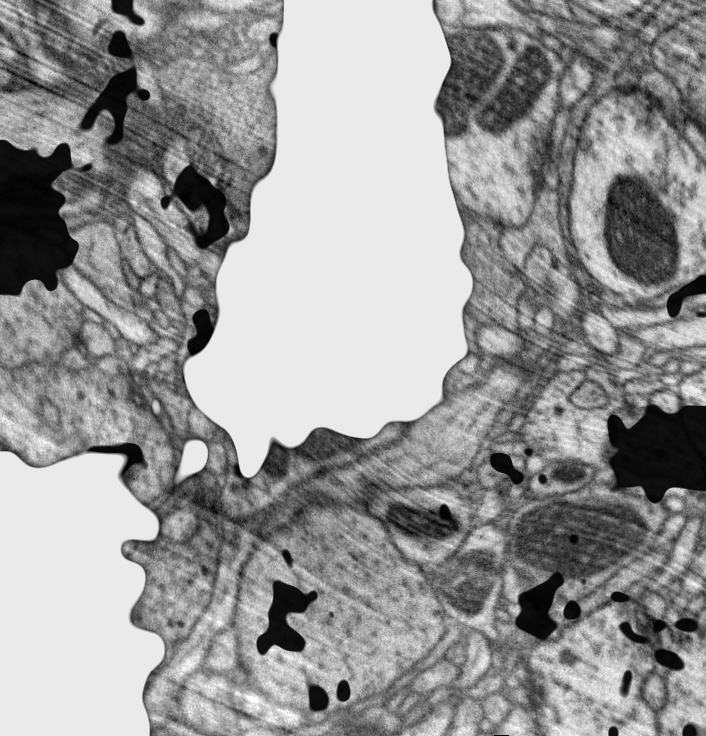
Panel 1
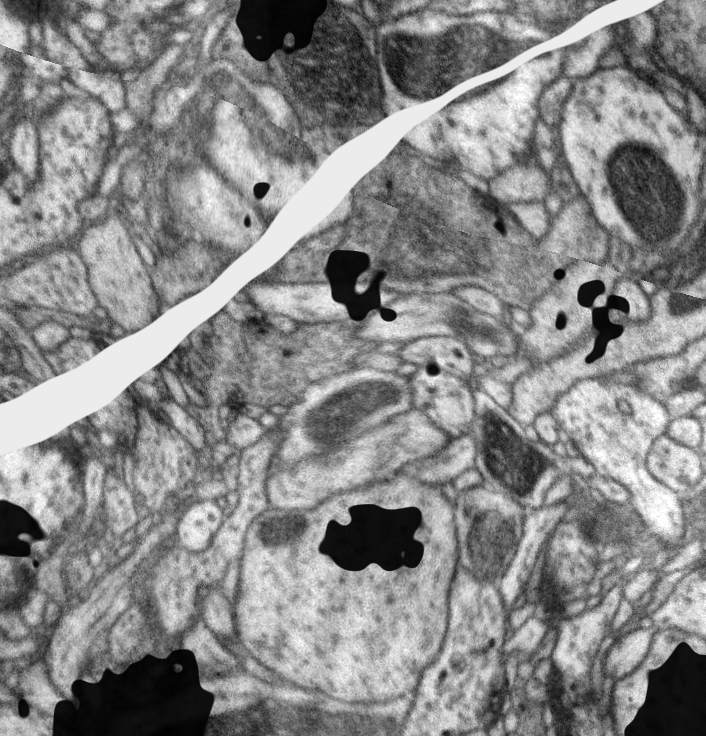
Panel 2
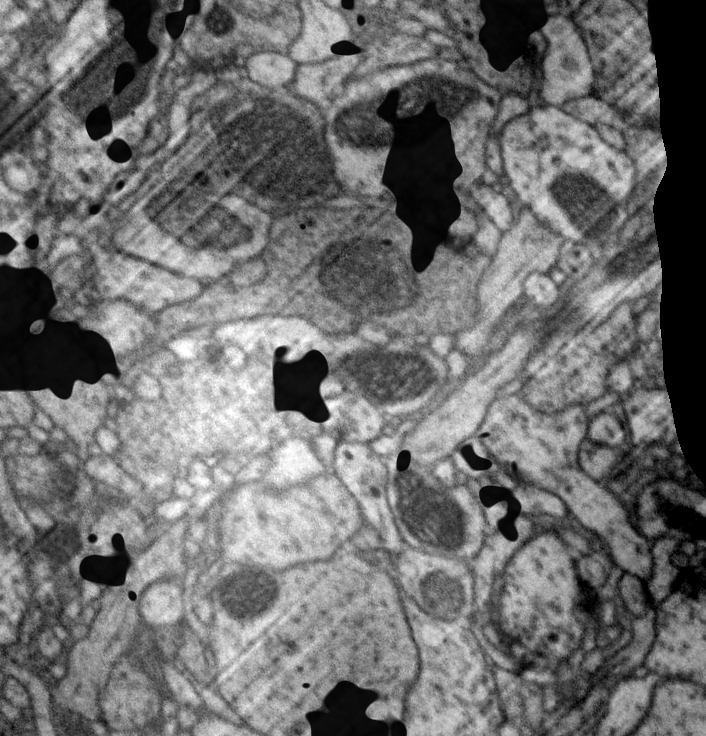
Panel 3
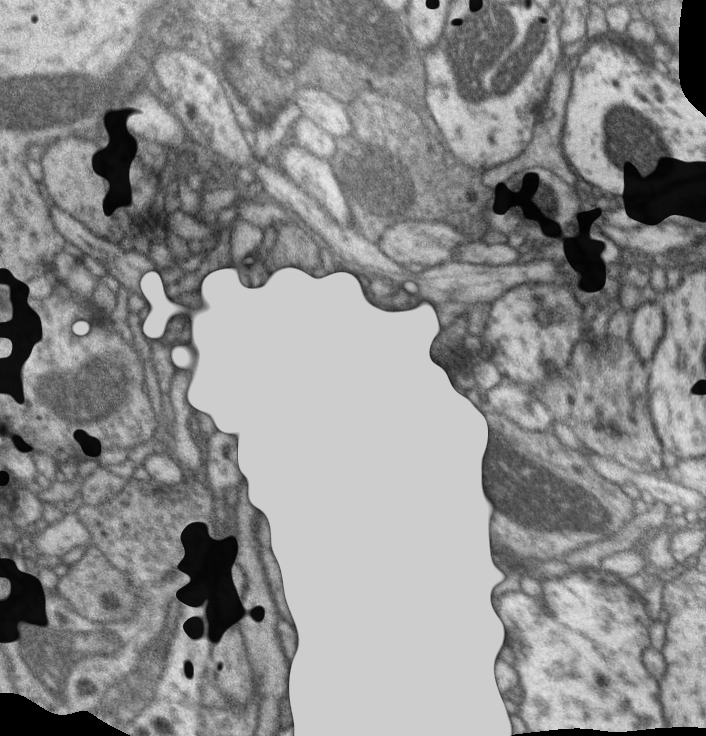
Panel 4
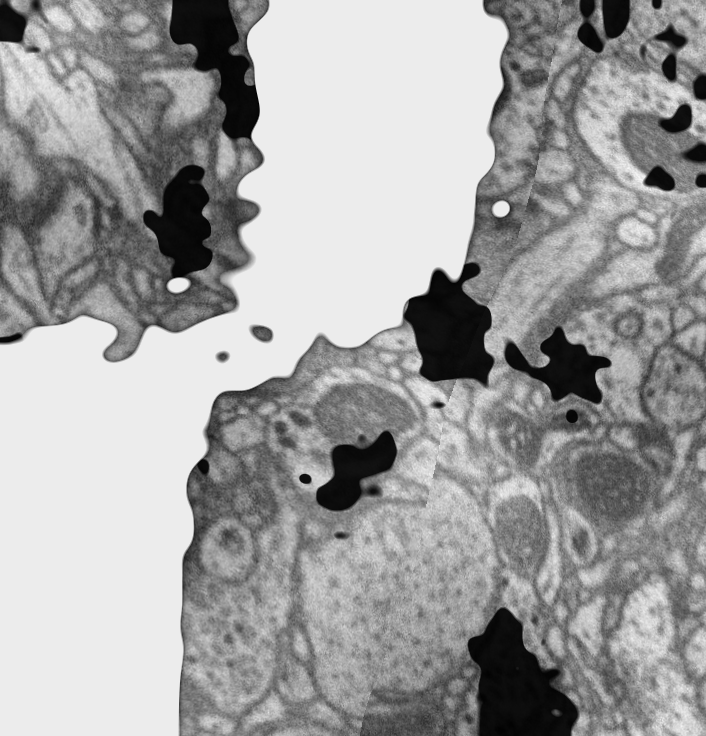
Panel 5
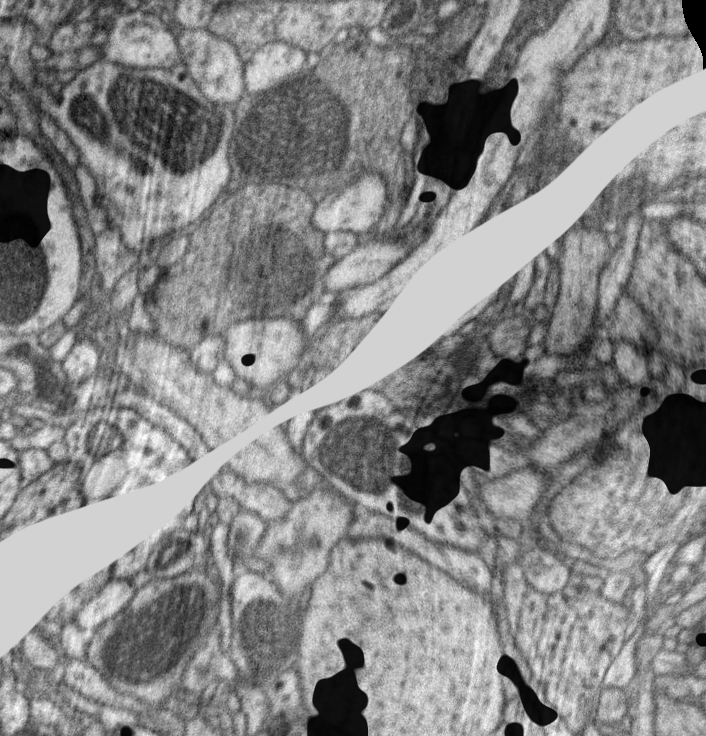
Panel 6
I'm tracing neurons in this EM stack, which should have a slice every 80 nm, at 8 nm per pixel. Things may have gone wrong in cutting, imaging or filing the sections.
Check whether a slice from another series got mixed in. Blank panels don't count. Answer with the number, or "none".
none

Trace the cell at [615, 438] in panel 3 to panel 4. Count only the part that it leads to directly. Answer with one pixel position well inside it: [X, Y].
[648, 326]

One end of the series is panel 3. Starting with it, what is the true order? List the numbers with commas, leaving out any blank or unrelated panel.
3, 2, 5, 6, 1, 4

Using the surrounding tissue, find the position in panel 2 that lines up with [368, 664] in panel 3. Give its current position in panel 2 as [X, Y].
[393, 624]

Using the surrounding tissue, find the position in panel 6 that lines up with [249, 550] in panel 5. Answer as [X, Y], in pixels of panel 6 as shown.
[528, 575]

